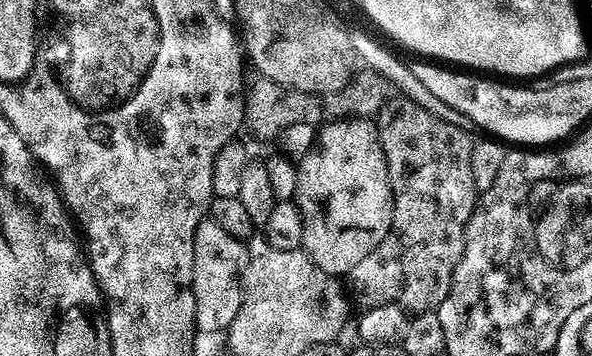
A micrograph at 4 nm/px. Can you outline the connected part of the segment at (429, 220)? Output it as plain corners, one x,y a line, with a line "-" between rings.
402,94
392,95
390,99
388,99
387,103
383,105
383,109
377,114
374,126
376,130
379,131
379,141
381,142
381,150
385,154
385,162
389,170
391,193
393,194
391,233
379,243
377,250
365,254
365,258
361,258
361,262
357,262
357,266
353,266
353,270
349,274
349,281
351,280
349,292
350,295
351,292
355,295
356,302
360,304
358,307
363,310
372,308
373,306
400,304
401,307
407,309
408,313
411,314
416,312
429,312
438,309
439,304
445,302
445,294
449,294
451,283
453,282
453,270
457,266
457,262
463,253
467,223
475,209
477,191
474,186
472,171
469,170
469,152
473,143
473,136
472,133
461,130
461,126
449,126
449,122
441,122
441,118
429,114
429,110
417,106
417,102
413,102
409,97

